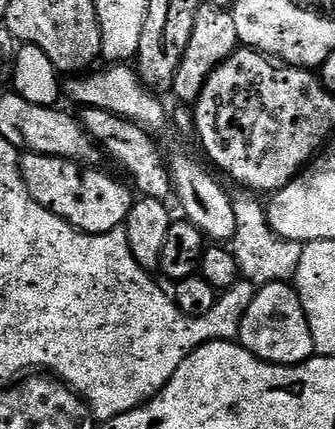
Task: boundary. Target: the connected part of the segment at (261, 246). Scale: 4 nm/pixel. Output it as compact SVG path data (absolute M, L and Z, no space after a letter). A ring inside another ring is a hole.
M246 187L234 190L229 195L236 215L236 232L231 238L230 248L241 277L256 288L270 283L291 283L297 274L305 245L283 239L273 232L267 213L256 206L258 196L255 191Z

